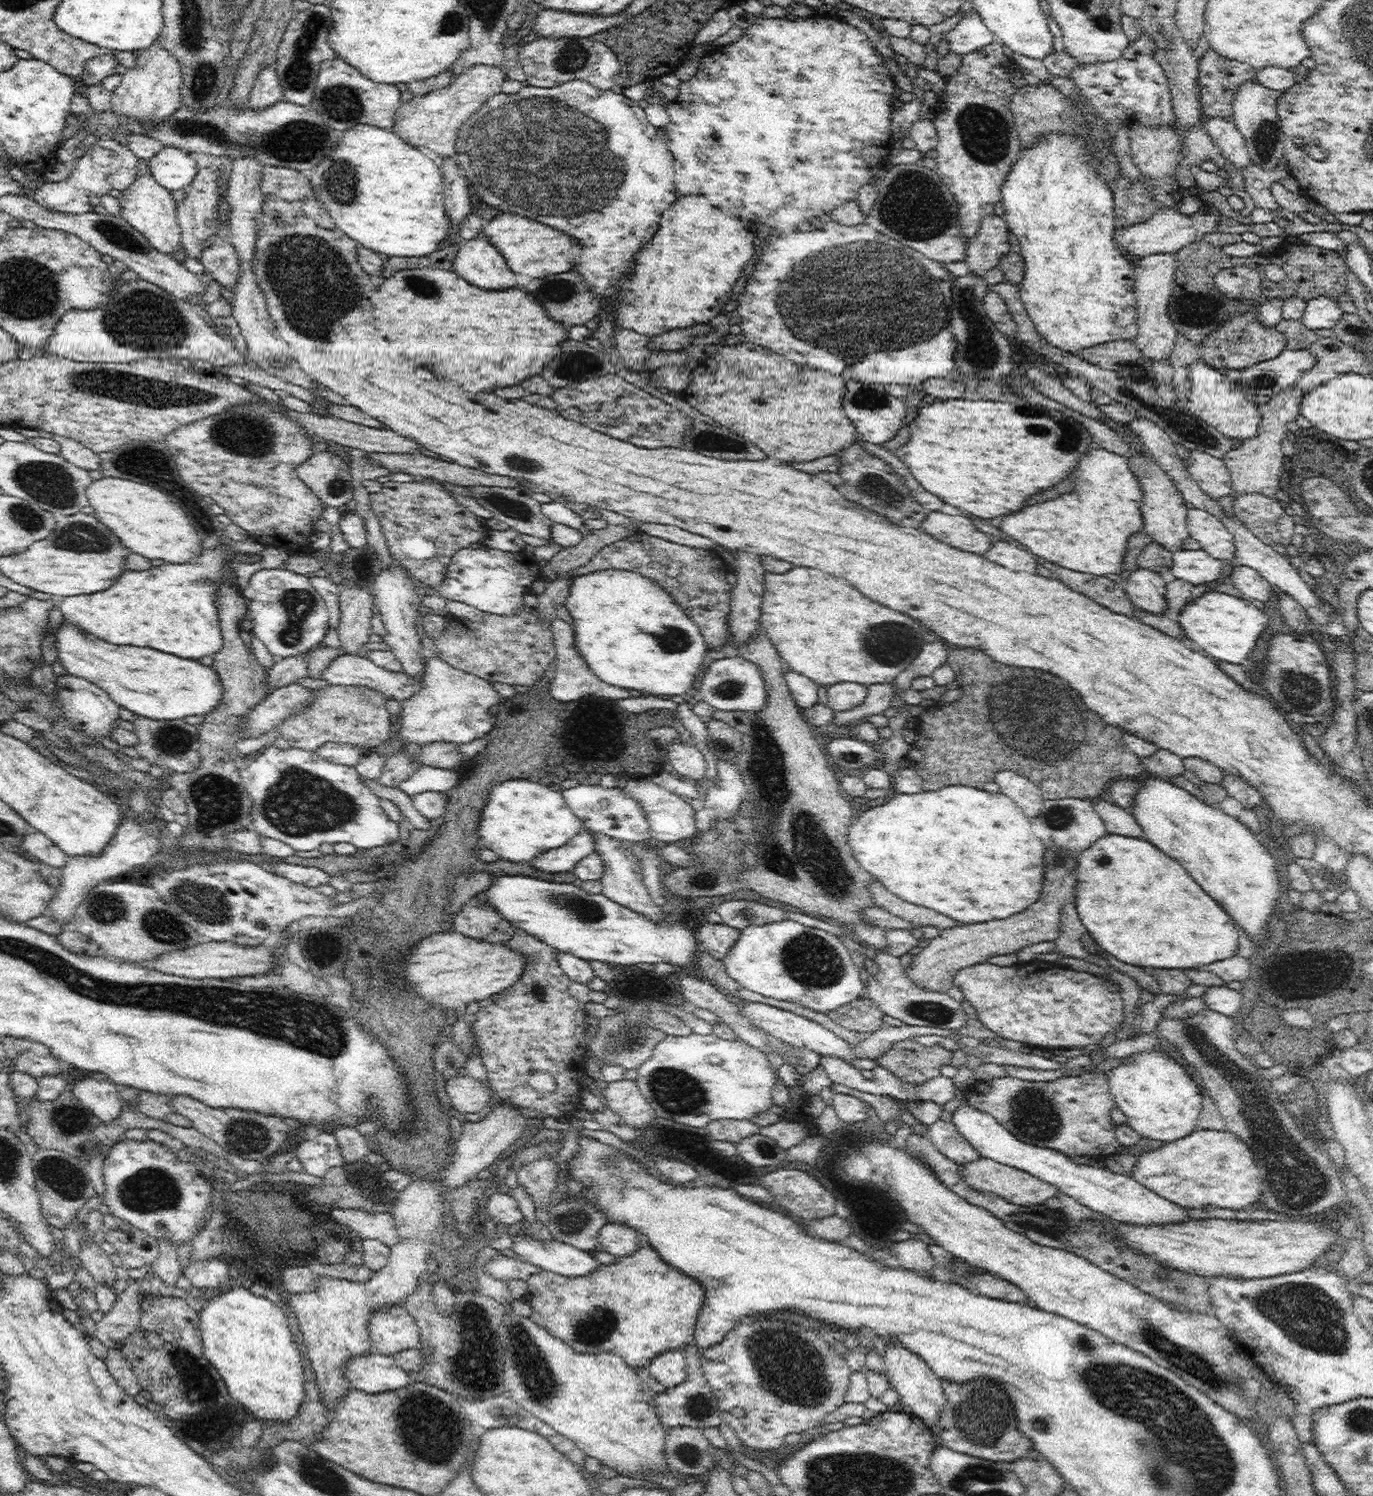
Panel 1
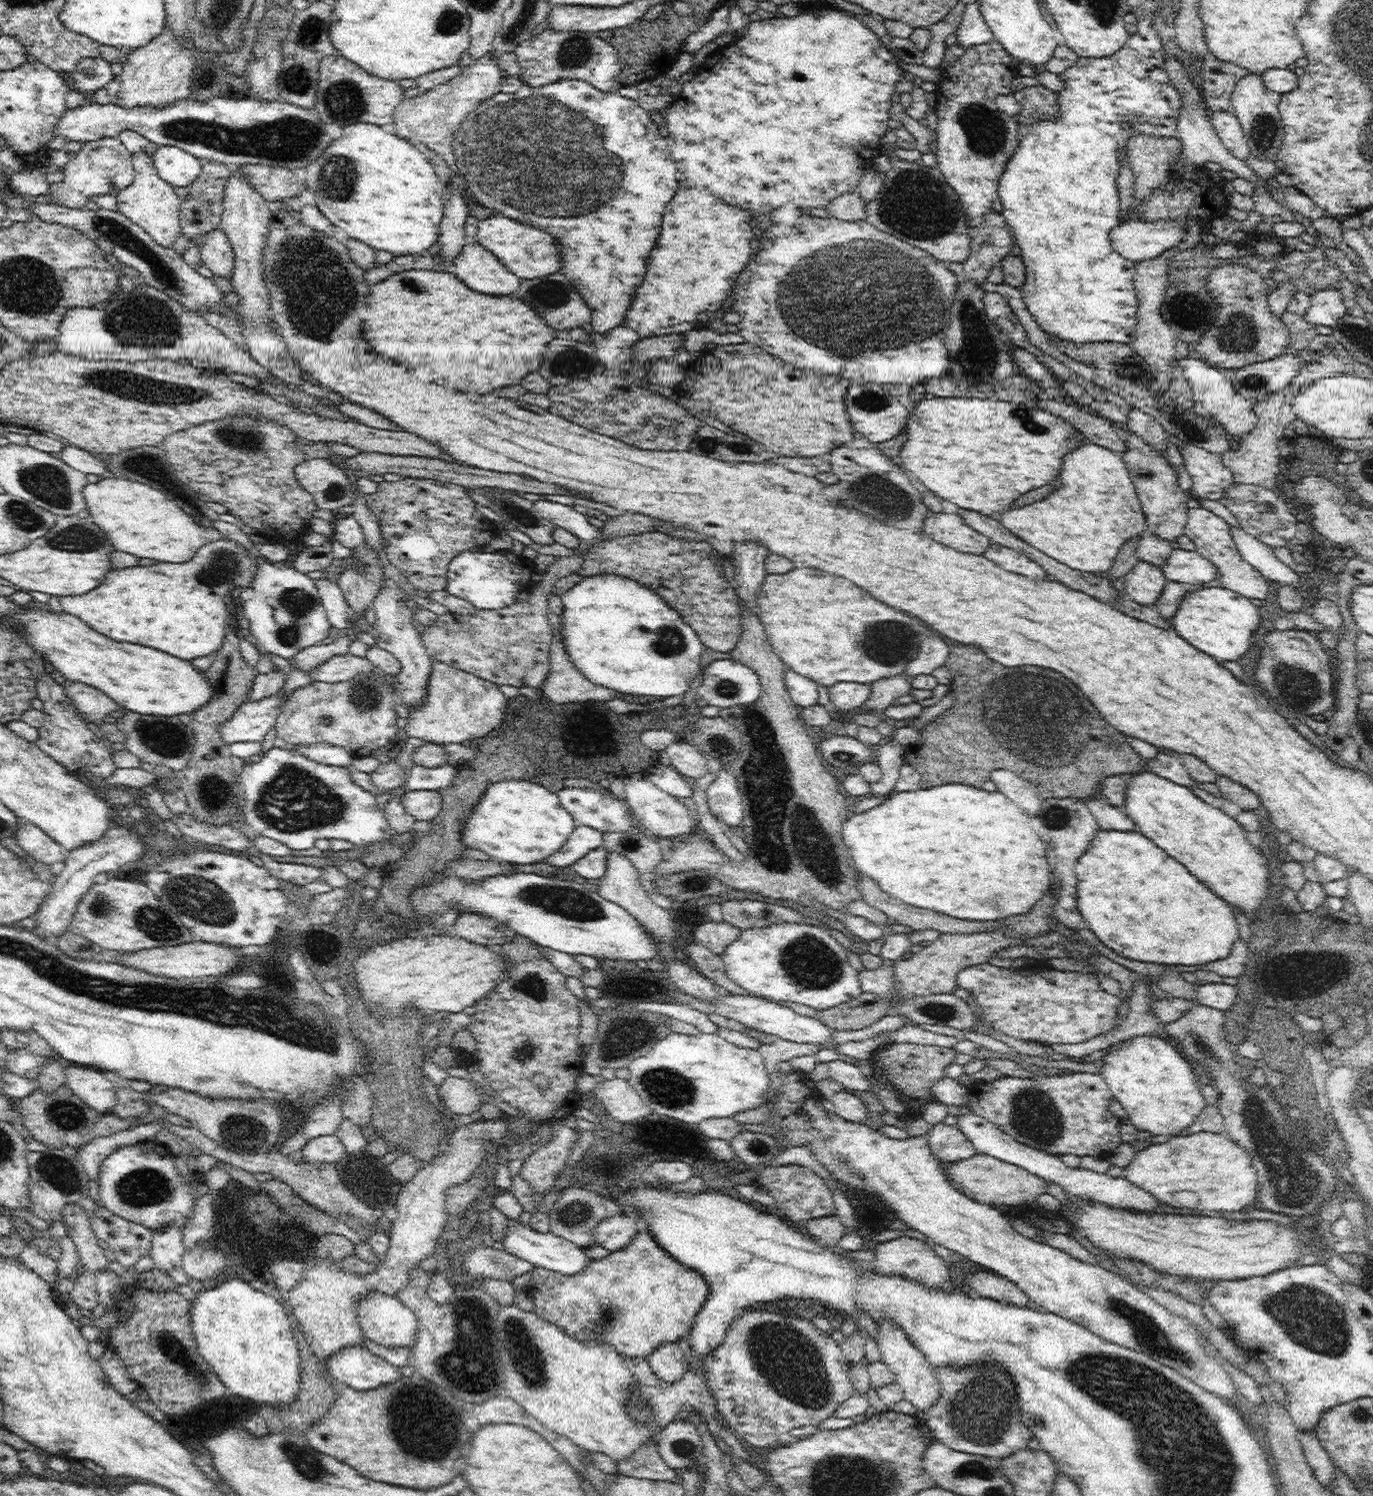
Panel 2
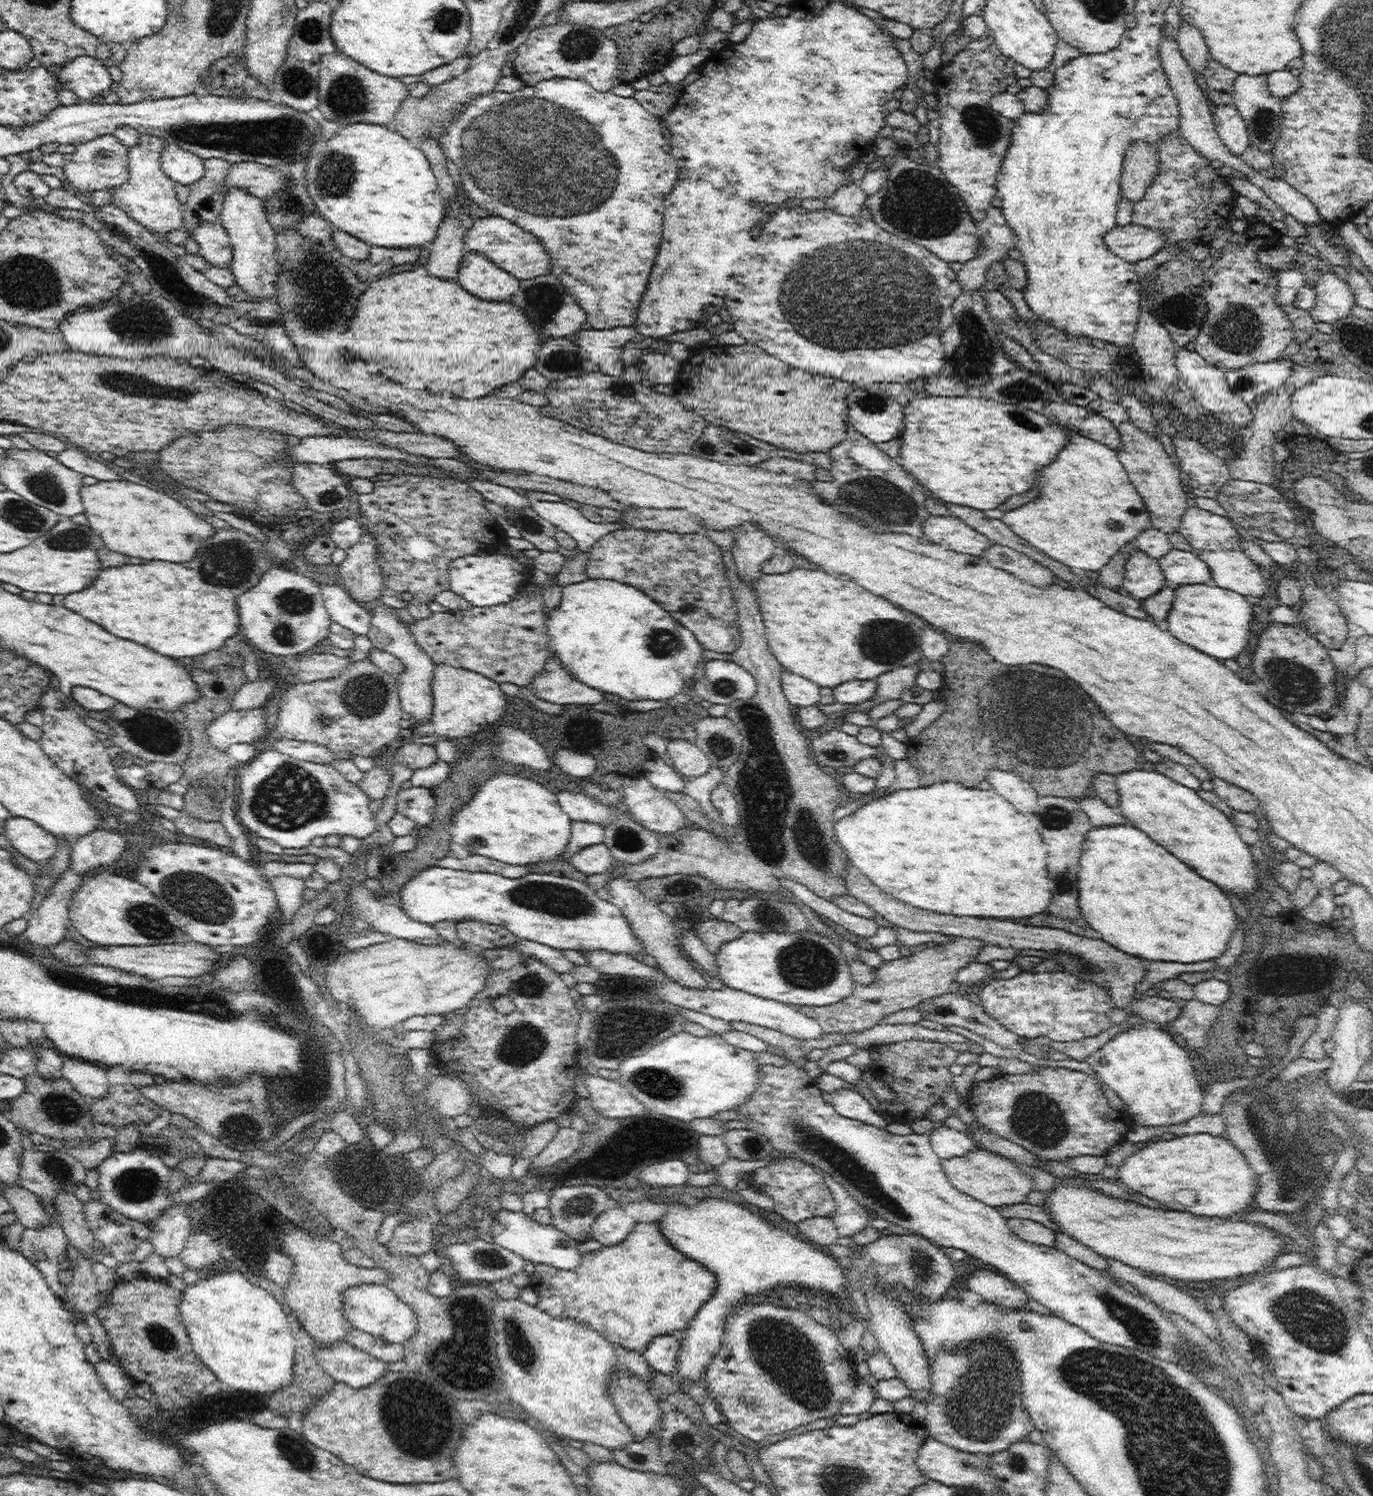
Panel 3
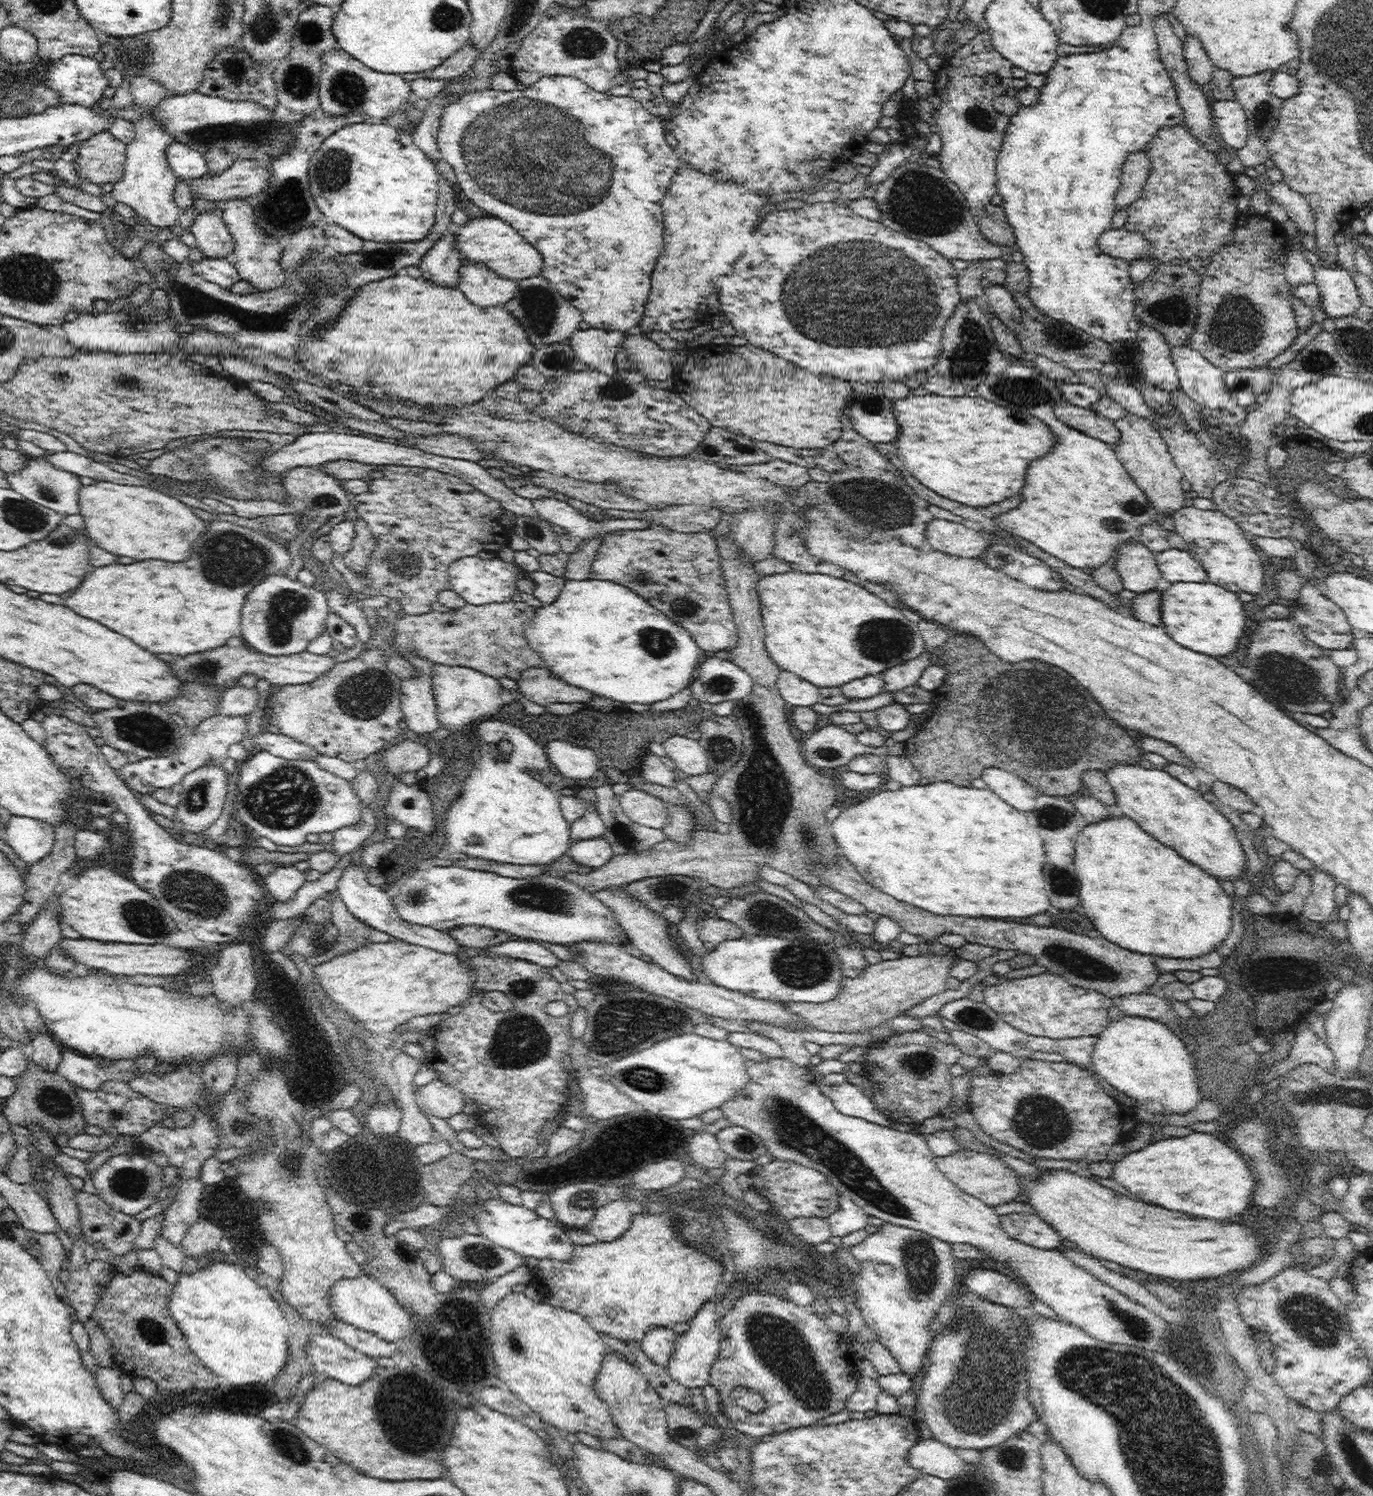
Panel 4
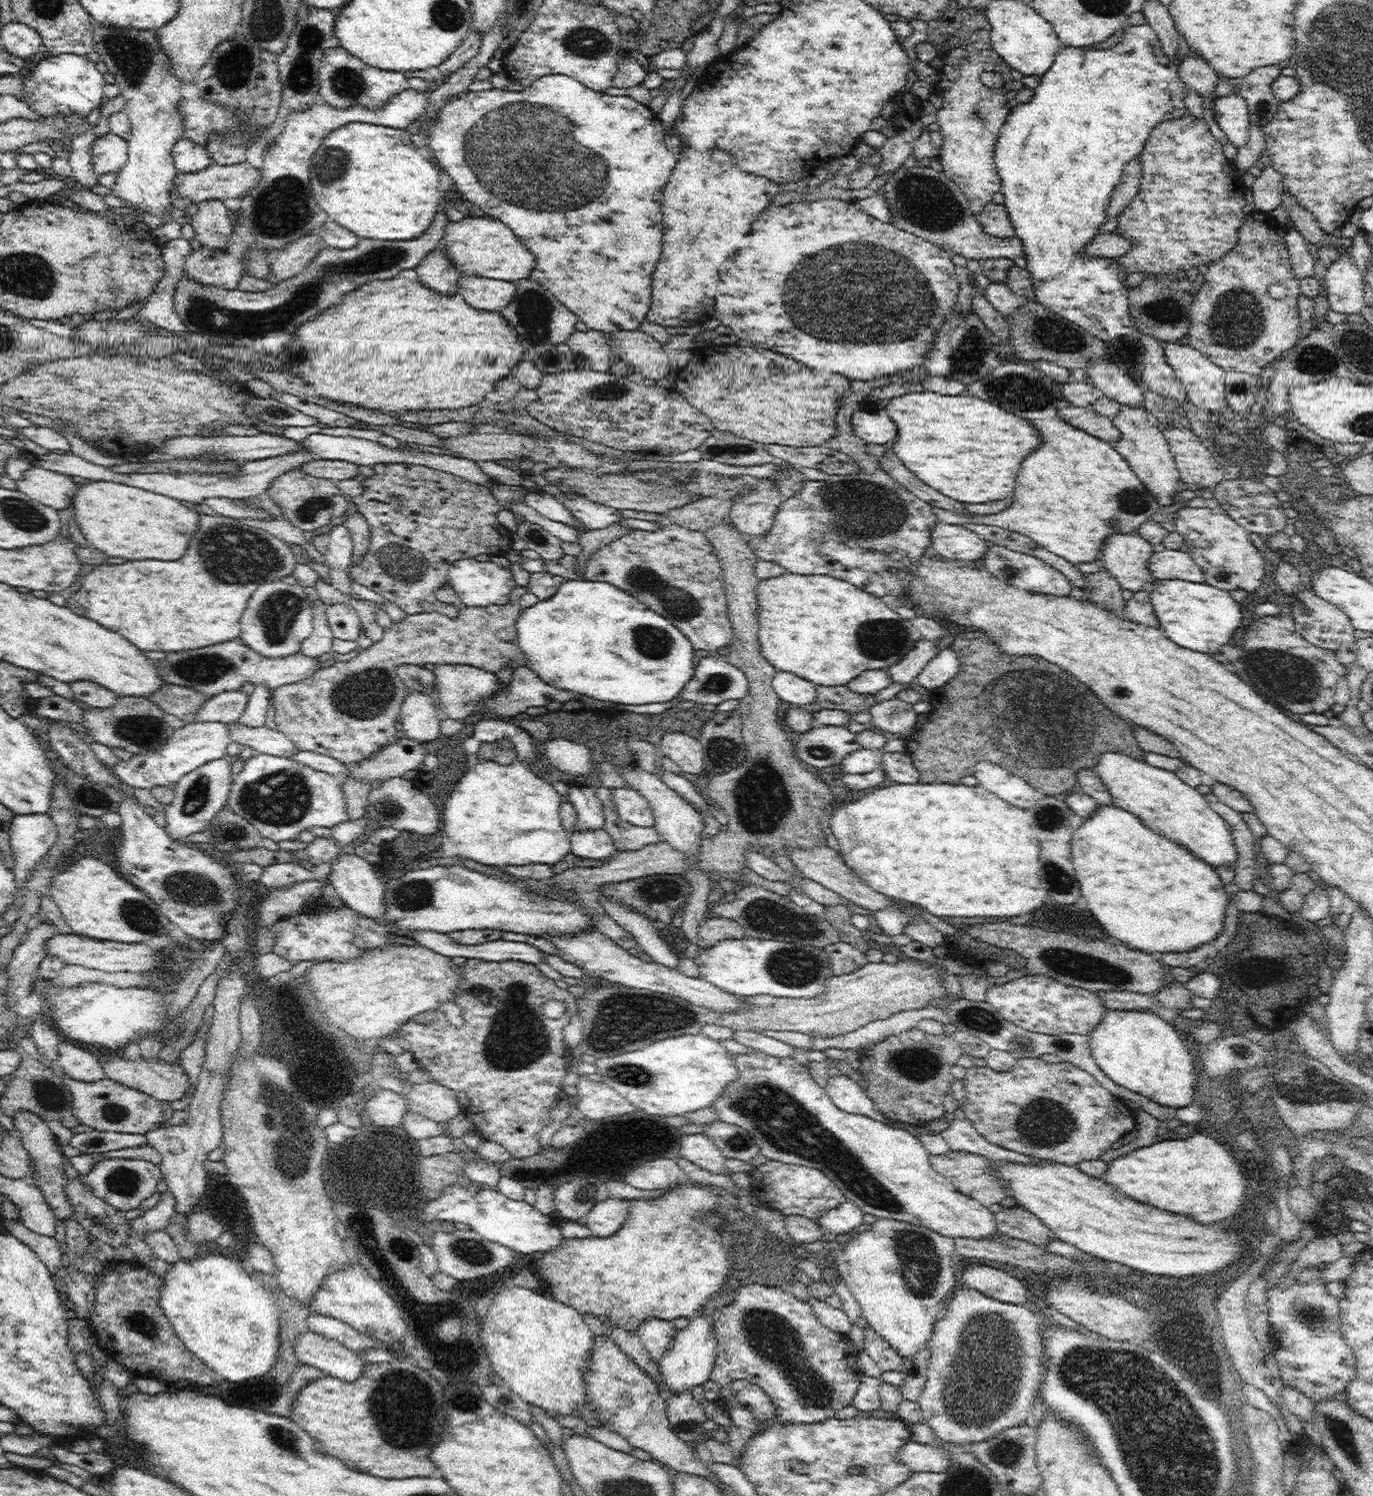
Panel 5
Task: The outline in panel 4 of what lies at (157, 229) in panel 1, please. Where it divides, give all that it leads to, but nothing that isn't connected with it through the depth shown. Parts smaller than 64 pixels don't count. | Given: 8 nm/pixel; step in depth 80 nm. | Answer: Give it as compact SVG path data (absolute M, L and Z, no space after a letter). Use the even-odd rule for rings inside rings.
M146 111L141 114L140 120L134 126L135 135L127 144L127 161L124 172L118 182L113 184L111 194L116 202L123 202L130 206L136 215L147 218L150 224L159 229L178 225L178 218L183 211L174 203L172 194L174 194L174 188L179 180L170 169L168 159L166 159L166 150L174 139L168 131L164 131L157 124L152 113L146 113Z

